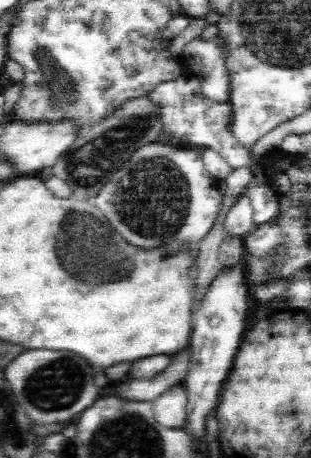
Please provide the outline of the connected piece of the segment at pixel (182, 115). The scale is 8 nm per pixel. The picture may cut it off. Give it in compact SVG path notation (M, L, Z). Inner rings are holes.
M183 75L175 80L160 82L147 95L156 106L159 106L159 116L165 124L166 132L173 134L173 138L183 140L185 144L191 144L191 146L199 146L200 150L213 149L231 168L249 167L255 174L258 163L252 160L250 151L234 138L230 130L233 116L231 103L207 98L201 92L201 85L197 78Z

